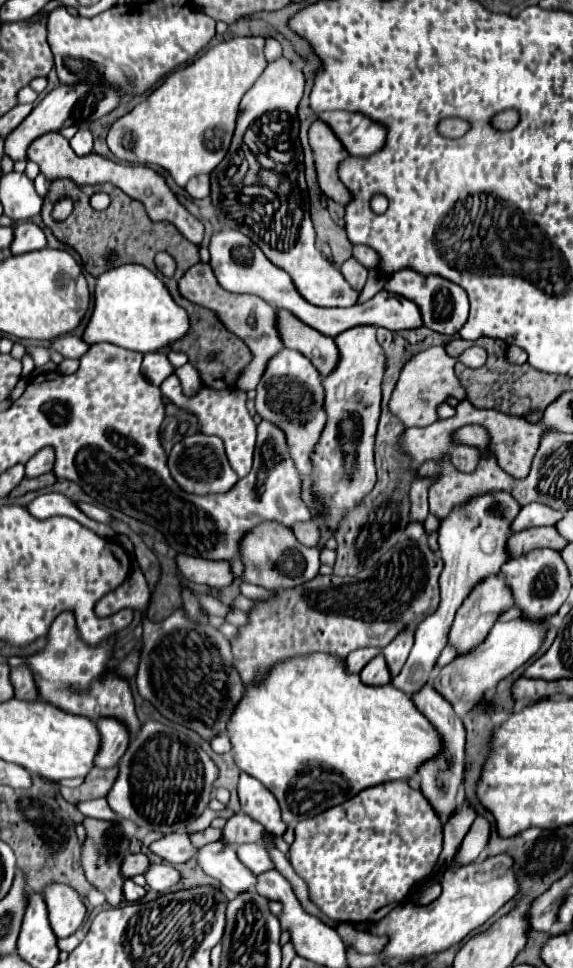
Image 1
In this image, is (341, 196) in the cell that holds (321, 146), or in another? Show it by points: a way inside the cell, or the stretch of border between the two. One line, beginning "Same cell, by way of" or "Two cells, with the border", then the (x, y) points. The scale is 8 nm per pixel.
Same cell, by way of (328, 172)

